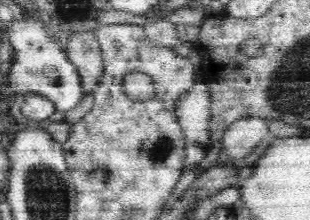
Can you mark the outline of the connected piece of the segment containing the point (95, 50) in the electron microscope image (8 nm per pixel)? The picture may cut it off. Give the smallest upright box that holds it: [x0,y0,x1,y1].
[66,32,103,93]

